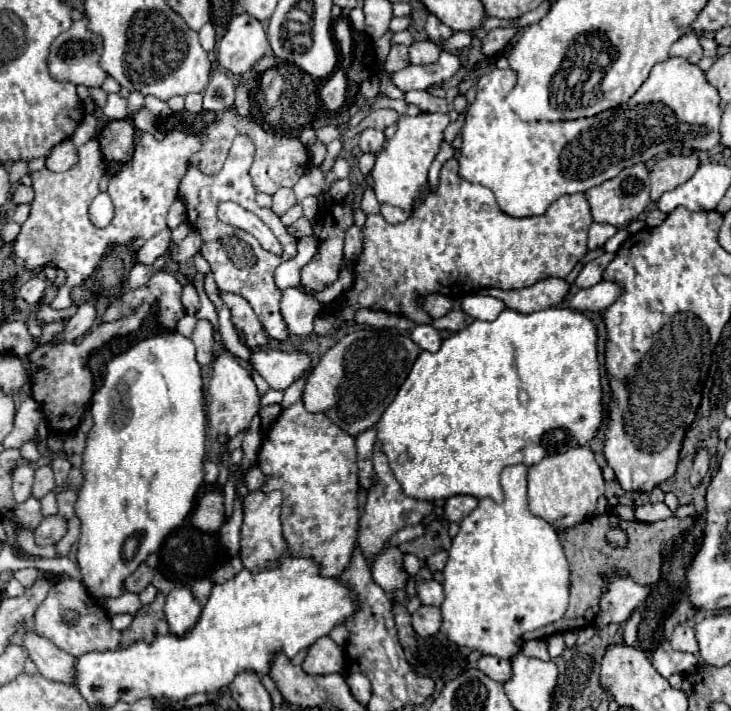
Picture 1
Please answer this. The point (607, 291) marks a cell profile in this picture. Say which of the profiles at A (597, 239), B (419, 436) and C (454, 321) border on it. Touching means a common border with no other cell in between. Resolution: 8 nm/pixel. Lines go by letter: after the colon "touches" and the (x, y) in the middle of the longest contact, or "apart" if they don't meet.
A: apart
B: touches (573, 308)
C: apart

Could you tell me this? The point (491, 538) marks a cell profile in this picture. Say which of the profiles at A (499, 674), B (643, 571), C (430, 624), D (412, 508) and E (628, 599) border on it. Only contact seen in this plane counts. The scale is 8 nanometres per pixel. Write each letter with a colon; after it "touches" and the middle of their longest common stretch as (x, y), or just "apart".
A: touches (497, 656)
B: touches (569, 588)
C: touches (441, 619)
D: apart
E: apart

